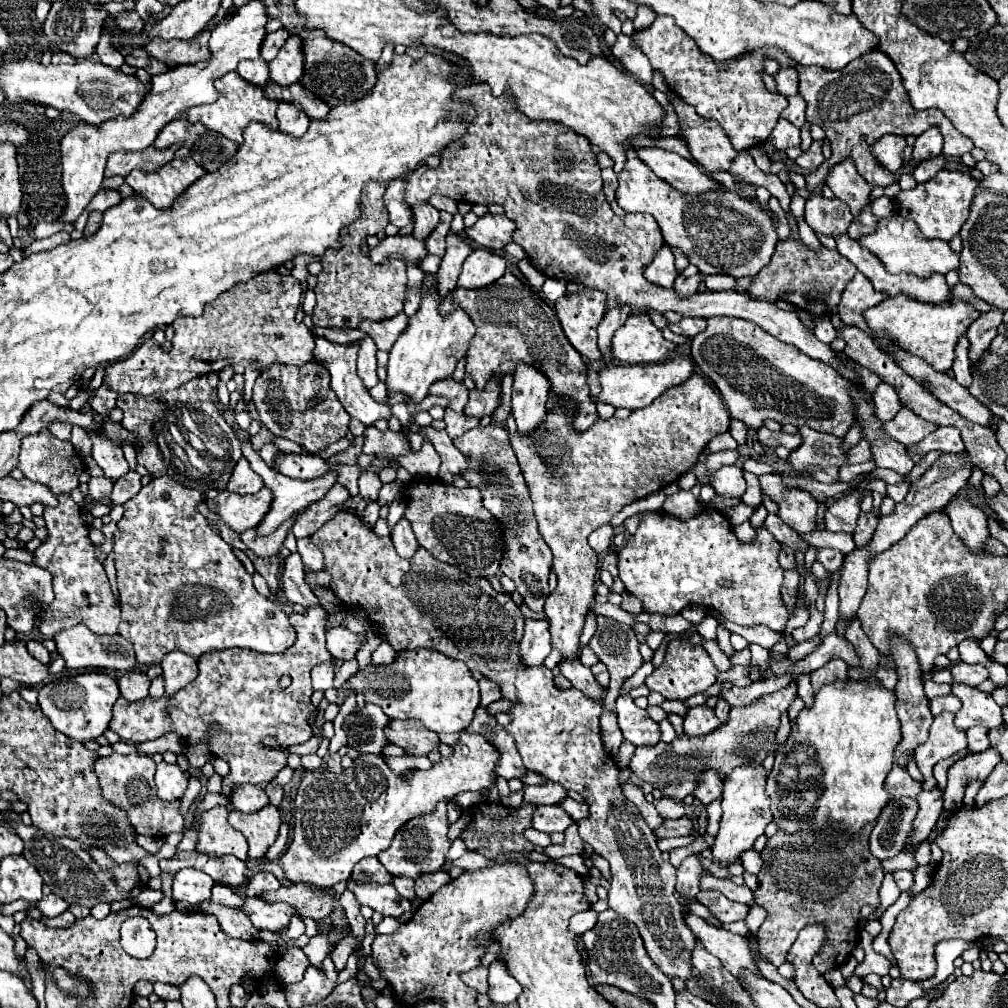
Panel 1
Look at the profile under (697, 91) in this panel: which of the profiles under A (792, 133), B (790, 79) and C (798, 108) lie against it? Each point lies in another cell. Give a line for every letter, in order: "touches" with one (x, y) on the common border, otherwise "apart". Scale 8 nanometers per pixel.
A: touches (773, 128)
B: touches (788, 67)
C: touches (784, 108)

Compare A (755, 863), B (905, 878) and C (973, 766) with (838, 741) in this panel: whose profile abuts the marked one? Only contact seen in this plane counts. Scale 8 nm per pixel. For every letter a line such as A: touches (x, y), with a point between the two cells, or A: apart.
A: apart
B: apart
C: apart

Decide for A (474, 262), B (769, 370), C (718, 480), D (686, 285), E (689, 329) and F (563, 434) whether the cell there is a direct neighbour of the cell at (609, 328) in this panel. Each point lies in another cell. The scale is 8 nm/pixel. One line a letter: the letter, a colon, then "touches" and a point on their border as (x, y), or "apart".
A: apart
B: apart
C: apart
D: apart
E: apart
F: apart

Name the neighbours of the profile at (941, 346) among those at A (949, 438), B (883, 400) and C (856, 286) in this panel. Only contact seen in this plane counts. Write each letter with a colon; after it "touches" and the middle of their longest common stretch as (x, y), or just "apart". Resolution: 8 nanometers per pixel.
A: apart
B: apart
C: touches (868, 308)

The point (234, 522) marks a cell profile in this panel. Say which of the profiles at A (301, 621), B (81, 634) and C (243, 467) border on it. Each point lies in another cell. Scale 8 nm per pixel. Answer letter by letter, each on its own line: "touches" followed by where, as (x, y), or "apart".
A: apart
B: apart
C: touches (244, 493)

